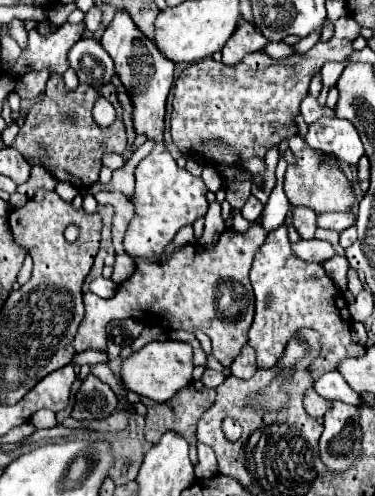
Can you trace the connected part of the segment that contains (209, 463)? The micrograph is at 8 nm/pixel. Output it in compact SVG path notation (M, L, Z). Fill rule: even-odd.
M198 442L198 458L200 458L200 464L198 464L196 472L198 472L200 476L208 478L208 476L212 476L214 472L218 472L216 456L214 456L214 452L210 450L210 446L206 446L206 444L200 444L200 442Z

